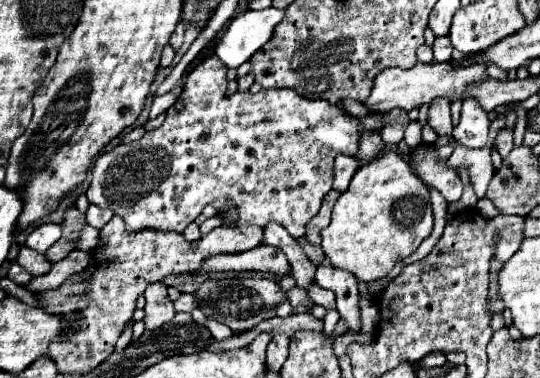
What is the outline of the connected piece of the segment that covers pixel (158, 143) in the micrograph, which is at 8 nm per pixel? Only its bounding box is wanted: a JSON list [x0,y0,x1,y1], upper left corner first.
[87,55,381,239]

